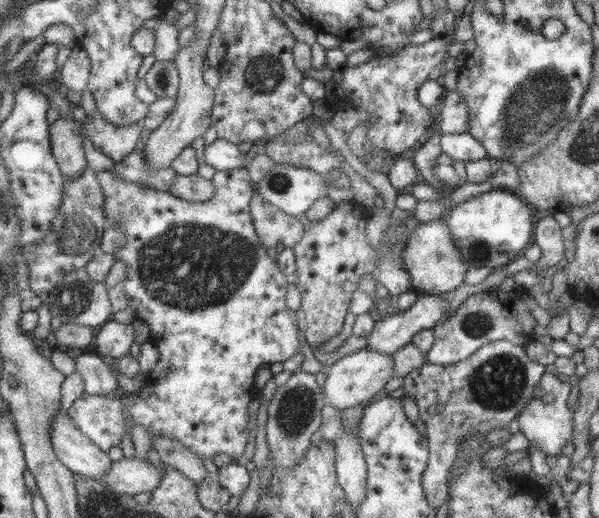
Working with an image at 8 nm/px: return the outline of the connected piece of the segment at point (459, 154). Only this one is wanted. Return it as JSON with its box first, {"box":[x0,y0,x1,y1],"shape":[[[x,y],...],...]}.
{"box":[440,133,487,163],"shape":[[[468,133],[441,135],[440,148],[449,158],[465,163],[487,158],[483,146]]]}

